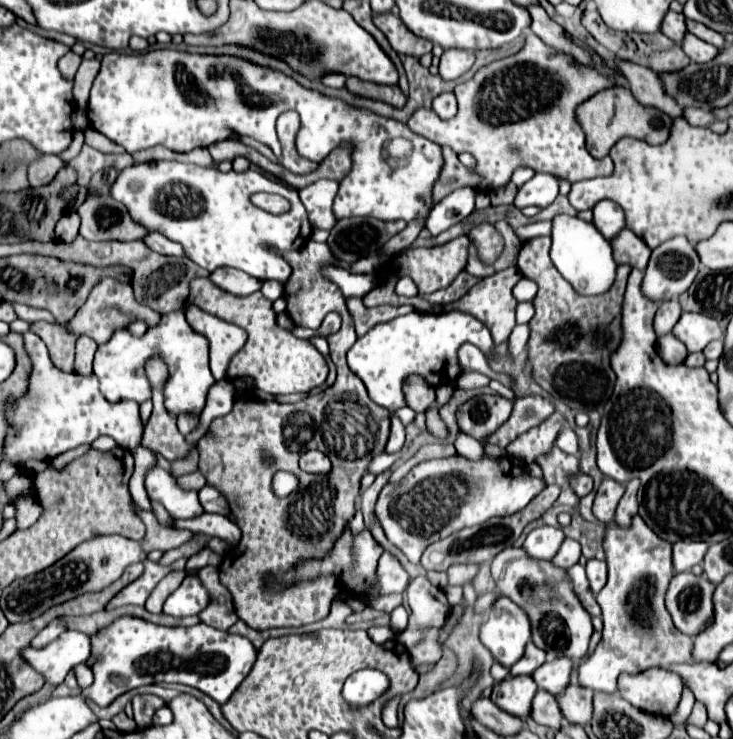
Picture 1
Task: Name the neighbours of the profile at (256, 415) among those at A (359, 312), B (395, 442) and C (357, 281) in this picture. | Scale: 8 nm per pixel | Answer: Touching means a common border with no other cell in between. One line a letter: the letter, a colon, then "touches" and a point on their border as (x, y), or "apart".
A: touches (351, 316)
B: touches (389, 432)
C: touches (331, 279)

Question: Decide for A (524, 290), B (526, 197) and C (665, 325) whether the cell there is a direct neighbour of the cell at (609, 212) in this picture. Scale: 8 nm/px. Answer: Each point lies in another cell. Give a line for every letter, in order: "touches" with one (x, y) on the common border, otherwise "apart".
A: apart
B: apart
C: apart

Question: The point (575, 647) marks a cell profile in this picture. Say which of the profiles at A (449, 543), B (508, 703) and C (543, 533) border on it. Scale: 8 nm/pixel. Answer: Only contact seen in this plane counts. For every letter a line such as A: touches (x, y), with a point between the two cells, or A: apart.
A: touches (499, 552)
B: apart
C: touches (533, 557)

